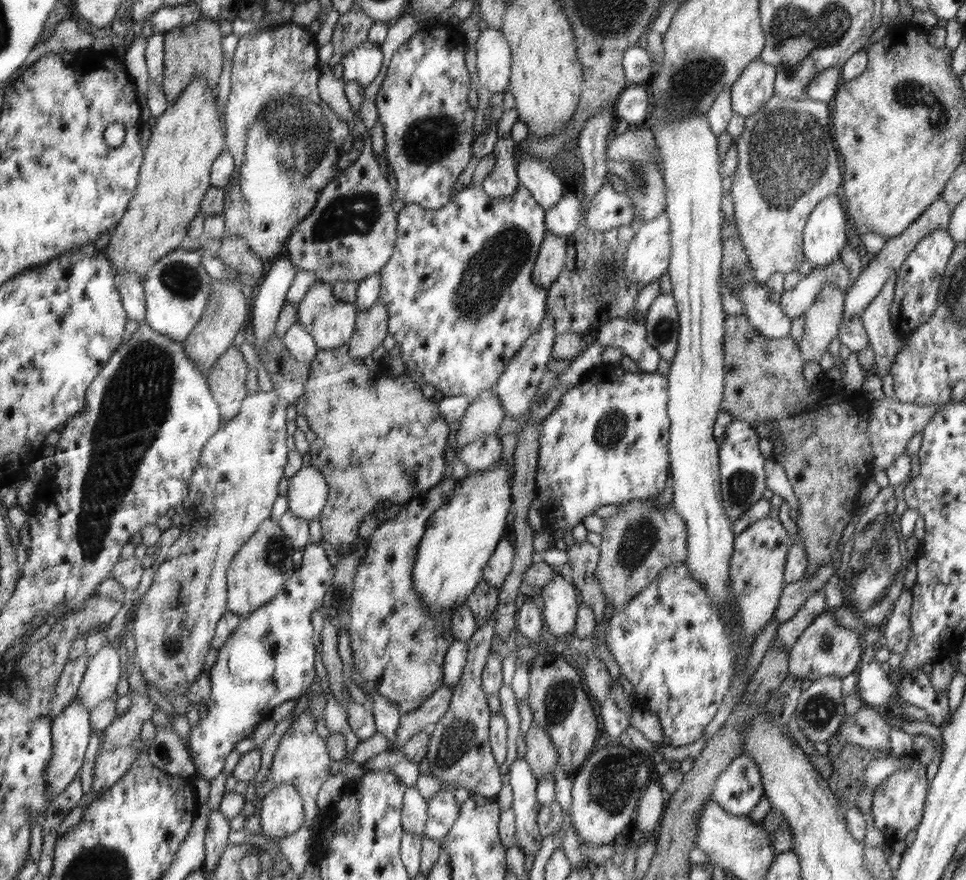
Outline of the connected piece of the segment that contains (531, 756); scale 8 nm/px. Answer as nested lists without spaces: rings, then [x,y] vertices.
[[[533,722],[526,732],[525,742],[527,746],[525,759],[530,763],[536,780],[553,773],[558,762],[558,754],[548,732]]]

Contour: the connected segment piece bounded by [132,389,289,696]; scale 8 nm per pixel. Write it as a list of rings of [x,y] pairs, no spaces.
[[[259,389],[258,392],[252,392],[248,399],[245,400],[245,403],[241,405],[239,415],[230,422],[224,422],[218,432],[216,432],[212,439],[202,448],[200,465],[196,468],[193,480],[191,480],[191,486],[189,487],[189,496],[183,504],[184,516],[182,516],[182,524],[179,526],[181,534],[170,546],[164,562],[155,571],[150,589],[138,600],[132,626],[136,644],[136,663],[140,665],[142,675],[146,682],[156,686],[164,696],[166,696],[165,691],[167,690],[171,690],[173,693],[186,694],[186,689],[188,689],[190,682],[196,680],[196,678],[204,672],[206,653],[213,647],[213,638],[216,634],[217,624],[224,618],[229,609],[226,608],[226,570],[229,570],[238,551],[252,539],[257,533],[258,528],[265,523],[266,518],[271,518],[270,510],[272,510],[274,500],[276,500],[278,494],[280,494],[280,492],[278,492],[278,484],[280,484],[280,480],[284,478],[286,456],[289,456],[288,446],[286,446],[286,440],[288,440],[288,434],[286,434],[286,424],[288,424],[286,407],[287,404],[281,401],[279,395],[274,390],[264,392],[264,390]]]

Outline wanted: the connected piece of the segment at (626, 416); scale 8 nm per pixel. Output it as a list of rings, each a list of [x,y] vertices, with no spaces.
[[[604,368],[600,371],[600,374],[589,373],[577,386],[568,388],[568,392],[562,396],[558,406],[554,408],[554,411],[550,416],[544,418],[543,426],[539,431],[539,452],[538,452],[538,465],[537,474],[535,477],[536,483],[536,496],[541,499],[542,506],[546,506],[549,512],[541,508],[541,514],[545,515],[543,521],[548,521],[553,524],[548,524],[551,529],[551,534],[554,540],[562,539],[566,532],[573,532],[573,528],[578,524],[583,524],[586,516],[592,514],[595,509],[600,506],[606,506],[606,504],[626,504],[630,500],[650,500],[657,498],[658,495],[666,488],[666,480],[668,480],[668,474],[670,475],[669,466],[669,449],[667,448],[669,442],[669,427],[670,420],[668,414],[669,405],[669,386],[668,377],[656,372],[656,373],[644,373],[628,372],[622,370],[609,370]]]

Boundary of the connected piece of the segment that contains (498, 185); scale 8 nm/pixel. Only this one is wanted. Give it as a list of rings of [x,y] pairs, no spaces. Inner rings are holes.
[[[510,133],[498,138],[492,153],[496,156],[496,166],[481,182],[488,197],[505,199],[517,192],[520,178],[517,176],[516,148]]]

